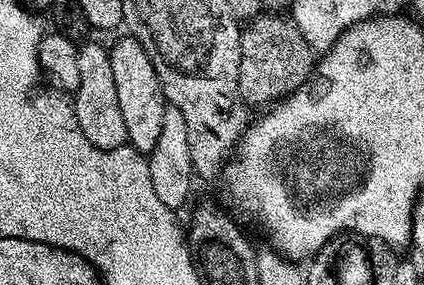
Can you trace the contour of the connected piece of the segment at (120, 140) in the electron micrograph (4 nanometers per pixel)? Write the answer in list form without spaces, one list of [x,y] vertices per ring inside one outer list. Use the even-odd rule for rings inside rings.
[[[86,41],[78,48],[80,61],[80,85],[72,93],[76,121],[92,145],[105,151],[116,151],[127,146],[124,116],[120,114],[120,104],[116,98],[116,80],[112,78],[110,52],[98,43]]]

